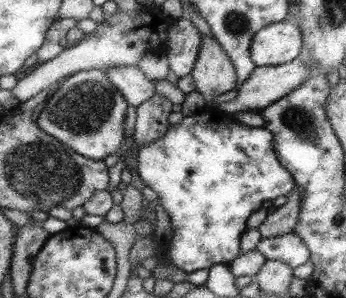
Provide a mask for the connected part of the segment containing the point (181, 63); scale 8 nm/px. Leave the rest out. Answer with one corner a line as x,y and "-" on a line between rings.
183,17
175,19
175,25
169,28
166,54
168,70
177,78
190,75
200,50
200,33

